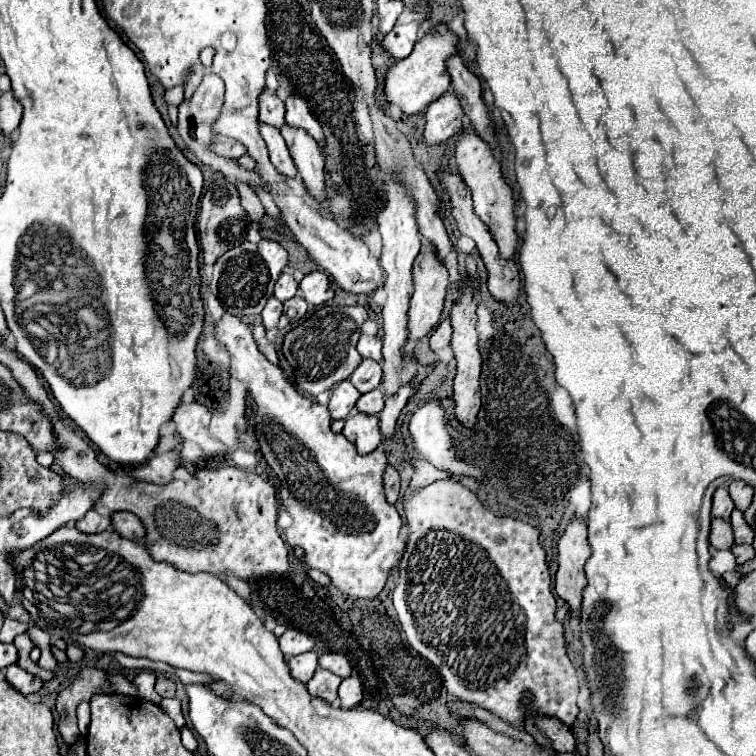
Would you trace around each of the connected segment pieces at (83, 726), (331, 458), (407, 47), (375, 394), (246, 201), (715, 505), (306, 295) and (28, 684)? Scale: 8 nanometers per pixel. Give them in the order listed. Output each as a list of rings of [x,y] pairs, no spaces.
[[[82,701],[77,708],[78,728],[83,736],[87,735],[88,725],[90,723],[90,704]]]
[[[224,312],[222,318],[214,318],[206,314],[206,326],[203,326],[206,338],[216,334],[218,342],[230,352],[230,378],[240,380],[252,400],[252,426],[254,434],[260,442],[260,452],[268,466],[280,480],[278,502],[292,516],[292,526],[286,530],[286,542],[292,548],[302,548],[306,554],[306,562],[310,568],[326,572],[332,578],[332,584],[352,598],[376,598],[390,574],[400,566],[406,544],[402,540],[402,516],[398,510],[386,502],[384,498],[384,472],[388,468],[386,454],[376,448],[374,452],[360,456],[352,442],[342,434],[334,434],[330,430],[332,418],[326,406],[318,404],[312,398],[298,394],[294,384],[284,376],[282,368],[272,364],[262,352],[252,336],[252,330],[240,322],[240,318]]]
[[[418,20],[408,22],[408,24],[396,24],[392,28],[392,32],[382,38],[382,48],[388,52],[390,58],[402,60],[412,52],[418,36],[420,36],[420,22]]]
[[[372,390],[360,396],[356,410],[362,414],[378,414],[384,408],[384,396],[380,390]]]
[[[234,182],[234,186],[238,188],[238,194],[240,194],[240,198],[242,198],[240,202],[242,202],[242,208],[246,210],[246,214],[248,214],[254,222],[260,222],[262,216],[264,216],[264,208],[262,208],[258,196],[254,194],[254,190],[252,190],[248,184],[244,184],[244,182]]]
[[[720,486],[714,492],[714,502],[712,502],[712,518],[722,518],[722,520],[730,520],[730,514],[734,510],[734,502],[728,494],[728,490],[724,486]]]
[[[324,272],[306,274],[300,282],[300,294],[312,306],[320,306],[320,304],[328,302],[330,298],[334,298],[334,290],[330,288],[328,274],[324,274]]]
[[[12,664],[6,668],[6,680],[18,690],[22,692],[24,696],[30,696],[34,692],[38,692],[42,688],[42,680],[38,676],[32,676],[28,674],[26,670],[22,670],[20,666]]]

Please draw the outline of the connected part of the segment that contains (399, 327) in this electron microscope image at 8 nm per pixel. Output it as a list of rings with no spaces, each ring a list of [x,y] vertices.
[[[388,178],[384,182],[386,190],[386,206],[378,214],[378,226],[382,234],[382,254],[380,254],[380,266],[384,270],[384,292],[386,302],[382,306],[382,320],[384,320],[384,392],[386,396],[392,396],[398,392],[400,386],[414,380],[418,372],[418,360],[408,356],[406,344],[408,344],[408,304],[412,296],[412,262],[416,254],[420,252],[420,236],[418,236],[418,224],[414,218],[414,202],[406,188],[398,184],[396,180]]]

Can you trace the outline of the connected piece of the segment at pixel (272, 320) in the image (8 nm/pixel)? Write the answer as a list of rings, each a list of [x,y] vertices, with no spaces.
[[[276,298],[268,300],[266,308],[262,310],[262,324],[264,324],[264,328],[266,328],[266,330],[276,328],[280,316],[282,316],[282,302],[276,300]]]

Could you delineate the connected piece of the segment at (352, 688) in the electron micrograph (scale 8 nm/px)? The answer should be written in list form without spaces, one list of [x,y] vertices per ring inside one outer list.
[[[348,676],[342,680],[338,688],[338,696],[342,700],[342,708],[352,708],[362,700],[362,682],[358,676]]]

